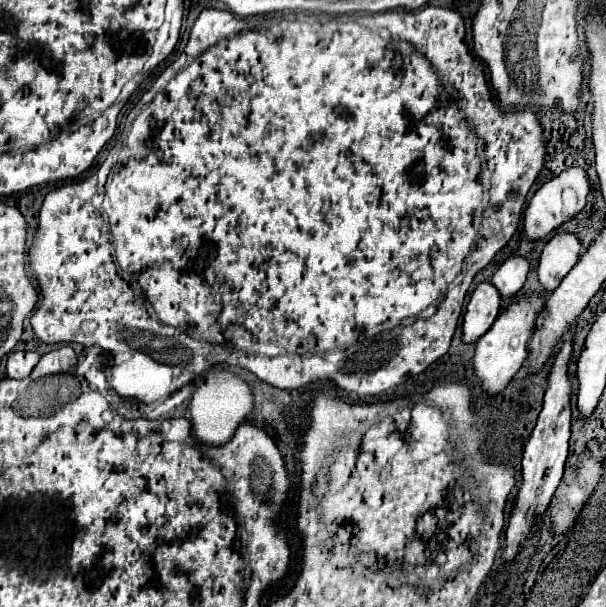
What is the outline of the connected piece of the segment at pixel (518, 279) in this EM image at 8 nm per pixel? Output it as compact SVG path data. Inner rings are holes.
M508 257L492 277L494 287L500 291L504 299L512 299L524 285L528 275L528 259L526 257Z

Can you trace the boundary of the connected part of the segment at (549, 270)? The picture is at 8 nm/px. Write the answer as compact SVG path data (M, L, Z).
M558 231L542 249L538 277L546 291L554 291L568 271L576 265L580 253L580 241L574 233Z

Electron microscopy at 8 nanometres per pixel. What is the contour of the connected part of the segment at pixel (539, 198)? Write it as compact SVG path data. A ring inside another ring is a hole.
M568 167L558 177L544 183L534 193L534 197L530 199L530 205L528 205L526 215L524 215L524 231L526 231L528 239L532 239L532 241L534 239L544 239L548 233L558 229L564 221L568 221L576 213L580 213L586 205L588 193L590 193L590 179L588 179L588 175L582 167Z

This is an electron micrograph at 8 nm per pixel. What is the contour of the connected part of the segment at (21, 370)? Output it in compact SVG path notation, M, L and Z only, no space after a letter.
M36 351L10 353L8 361L6 361L6 375L10 379L24 379L34 369L38 359L40 359L40 355Z

